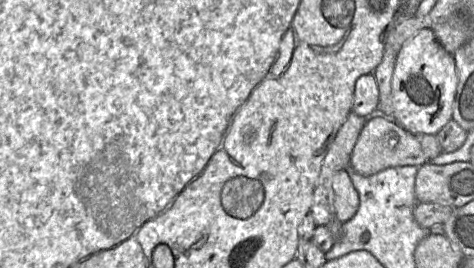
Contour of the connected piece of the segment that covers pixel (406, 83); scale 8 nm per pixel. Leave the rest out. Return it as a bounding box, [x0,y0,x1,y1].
[392,28,458,135]

